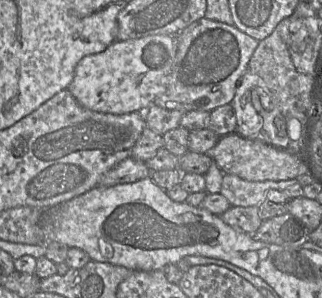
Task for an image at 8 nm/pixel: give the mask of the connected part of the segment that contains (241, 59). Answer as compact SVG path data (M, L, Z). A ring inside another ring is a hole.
M205 17L191 23L176 36L177 53L173 70L168 76L168 86L165 92L154 100L154 104L168 110L179 110L187 113L193 110L212 111L219 106L231 103L238 82L245 73L248 62L259 41L240 31L234 25L228 25Z

